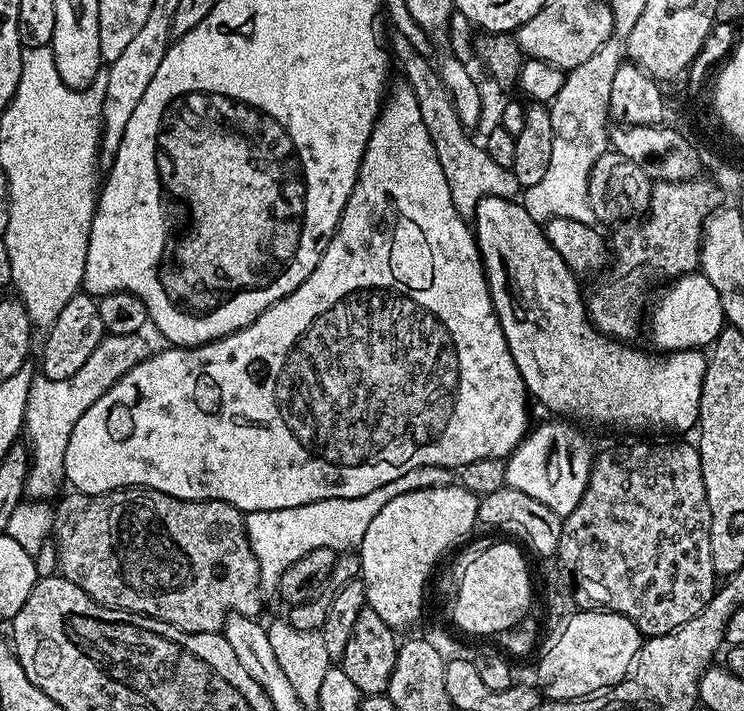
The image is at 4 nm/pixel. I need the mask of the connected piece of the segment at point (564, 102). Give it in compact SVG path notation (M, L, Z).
M597 58L582 66L567 69L562 90L550 102L550 126L554 126L554 147L550 149L550 167L534 186L523 189L522 203L530 218L547 222L550 218L574 218L574 222L592 224L596 220L588 201L590 170L610 148L608 103L610 85L621 61Z

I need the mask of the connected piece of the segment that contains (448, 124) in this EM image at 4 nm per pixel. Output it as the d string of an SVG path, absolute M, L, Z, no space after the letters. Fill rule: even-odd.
M393 29L388 37L388 44L393 57L400 61L405 83L414 90L421 111L422 123L426 126L430 140L434 143L434 150L438 155L438 162L442 165L442 172L450 186L451 200L455 204L460 216L470 218L475 215L477 202L484 197L506 197L513 199L519 193L520 187L511 169L499 166L477 141L468 138L467 129L461 123L457 112L453 108L445 84L439 71L426 60L427 55L417 51L409 40L398 30Z

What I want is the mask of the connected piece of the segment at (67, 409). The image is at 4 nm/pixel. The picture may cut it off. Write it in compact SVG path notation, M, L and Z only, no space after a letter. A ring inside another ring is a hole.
M140 334L105 335L94 354L90 354L90 358L86 358L86 363L78 369L78 374L61 380L46 378L43 374L35 377L30 386L29 401L26 402L23 431L30 453L26 492L36 500L25 499L18 510L14 510L6 533L14 538L14 542L18 542L18 546L22 546L22 550L35 554L49 543L56 526L56 510L51 503L48 505L40 499L52 496L60 487L65 487L66 446L70 442L70 434L74 434L74 422L78 422L78 418L82 418L82 414L86 414L86 410L90 410L90 406L94 406L94 402L98 402L98 398L102 398L102 394L106 394L114 382L118 382L150 355L150 347L144 338Z

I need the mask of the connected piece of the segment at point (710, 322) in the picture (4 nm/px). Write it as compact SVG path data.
M700 270L689 272L687 276L675 277L669 284L672 285L661 294L660 301L652 308L652 340L660 347L657 349L661 353L667 354L680 352L684 348L700 350L705 346L711 346L721 330L726 327L722 298L718 298L718 290L714 290L714 286L710 286L709 278L706 278Z

